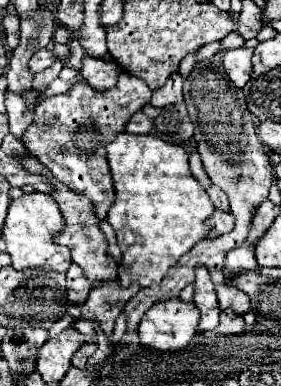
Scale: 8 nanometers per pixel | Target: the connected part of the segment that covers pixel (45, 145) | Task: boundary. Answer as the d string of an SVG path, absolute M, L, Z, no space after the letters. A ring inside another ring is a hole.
M121 73L117 85L103 93L95 93L89 85L73 85L67 93L37 103L33 123L23 133L23 143L31 155L37 155L37 159L41 159L41 163L45 163L61 183L93 201L97 217L101 219L101 229L109 239L109 255L113 255L117 265L121 253L113 239L113 229L107 223L107 209L113 205L115 191L105 159L105 145L125 129L131 115L141 111L149 99L151 89L147 83L129 73Z

